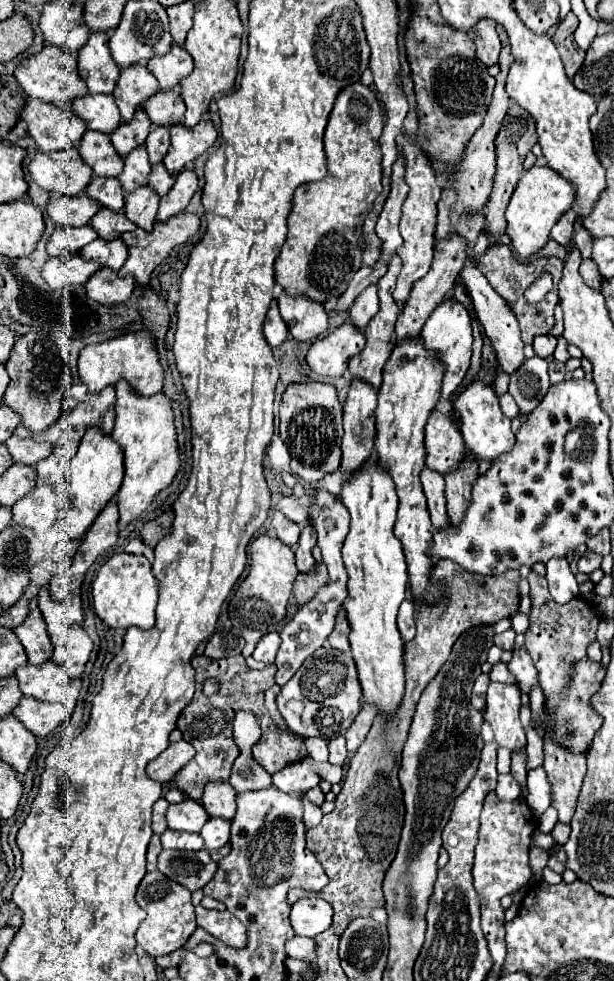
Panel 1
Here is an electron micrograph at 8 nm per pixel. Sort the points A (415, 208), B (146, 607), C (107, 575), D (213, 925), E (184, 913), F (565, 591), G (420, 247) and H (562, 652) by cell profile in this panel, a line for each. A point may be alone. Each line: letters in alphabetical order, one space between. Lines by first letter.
A G
B C
D
E
F
H

